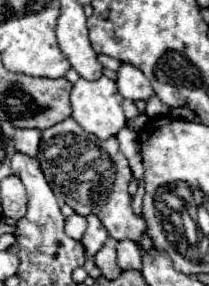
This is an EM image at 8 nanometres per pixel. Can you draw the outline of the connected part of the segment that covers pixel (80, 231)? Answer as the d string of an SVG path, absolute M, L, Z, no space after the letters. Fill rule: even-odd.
M80 215L68 217L68 221L66 221L66 235L68 237L80 241L82 235L84 235L84 231L86 231L86 219L84 217L80 217Z

